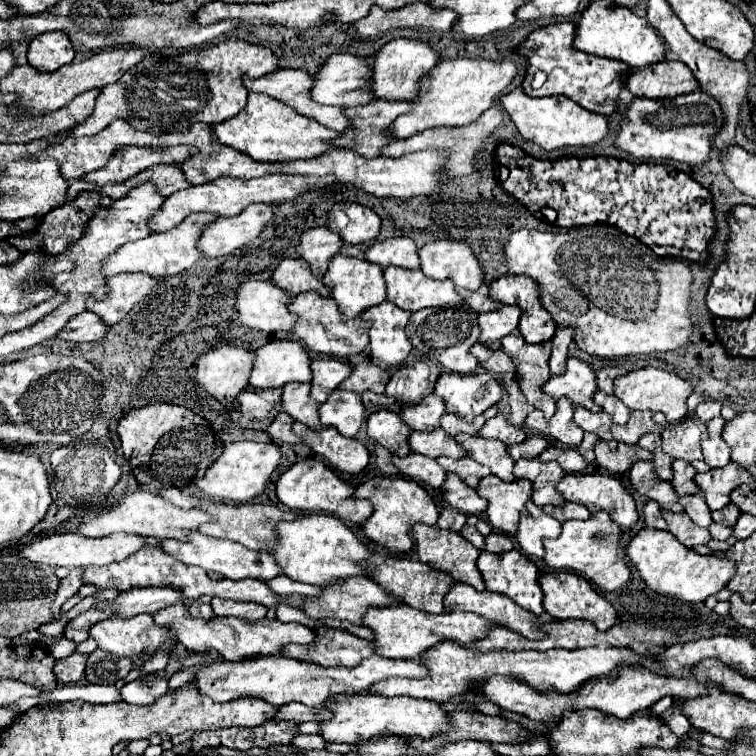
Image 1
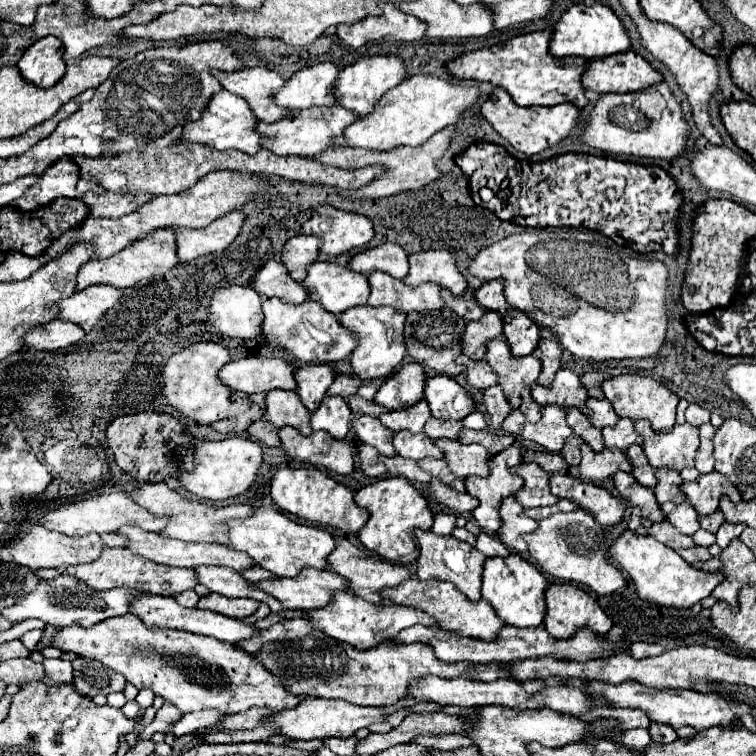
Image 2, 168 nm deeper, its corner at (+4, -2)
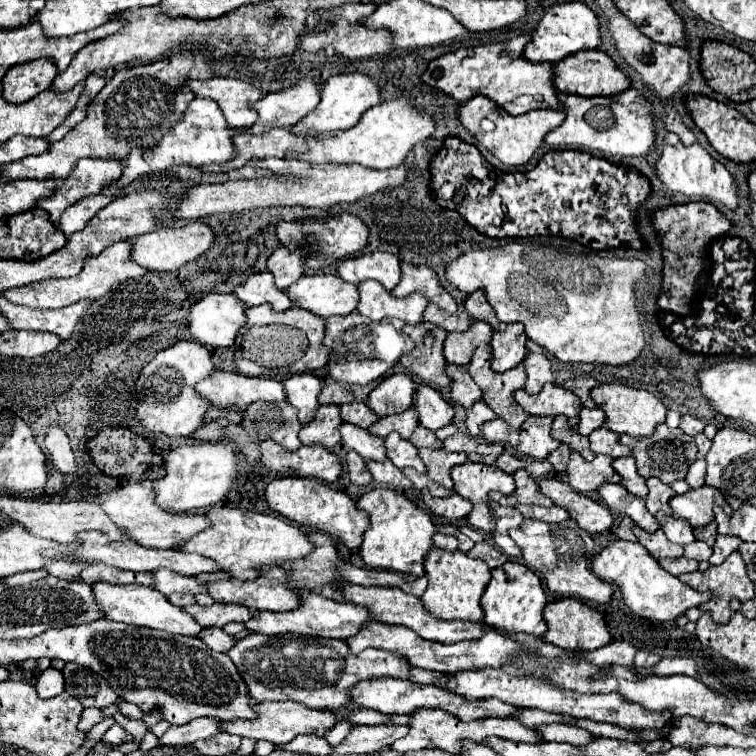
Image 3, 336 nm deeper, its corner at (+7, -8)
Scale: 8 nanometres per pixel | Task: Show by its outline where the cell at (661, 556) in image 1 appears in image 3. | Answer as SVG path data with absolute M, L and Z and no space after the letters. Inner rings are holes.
M613 541L609 543L599 555L595 555L593 563L593 573L599 579L605 579L609 583L615 583L621 587L623 601L625 605L647 619L655 621L673 621L679 615L683 615L691 607L699 607L701 603L711 599L709 591L695 591L687 583L683 583L679 577L667 573L661 569L659 561L641 545L641 543L631 543L631 541Z

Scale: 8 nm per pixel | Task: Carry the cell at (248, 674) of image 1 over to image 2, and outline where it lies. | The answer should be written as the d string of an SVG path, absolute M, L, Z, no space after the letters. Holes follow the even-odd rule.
M132 613L110 617L88 629L60 627L58 633L52 635L50 645L62 653L70 651L78 657L100 661L108 669L124 675L136 689L150 689L166 703L176 705L182 713L202 709L238 713L250 707L282 711L300 701L300 697L286 691L282 677L272 675L250 653L224 641L216 641L214 637L192 635L178 629L146 627L144 621Z

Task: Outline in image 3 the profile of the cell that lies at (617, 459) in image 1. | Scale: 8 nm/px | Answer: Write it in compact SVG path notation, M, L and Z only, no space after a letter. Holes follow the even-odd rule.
M571 451L567 465L569 485L579 493L589 493L599 489L603 483L621 483L621 475L611 467L613 459L609 455L595 455L593 461L585 461L577 451Z

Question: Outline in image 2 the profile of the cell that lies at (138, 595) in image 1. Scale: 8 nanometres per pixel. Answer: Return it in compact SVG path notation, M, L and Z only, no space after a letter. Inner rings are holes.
M66 573L54 577L54 579L42 579L38 583L38 587L28 593L28 597L22 597L20 601L16 601L16 605L10 605L8 609L4 609L4 617L10 623L22 623L26 619L42 619L48 625L80 625L80 627L92 627L108 617L116 617L116 615L126 615L130 609L130 601L140 595L136 589L124 589L124 587L116 587L116 589L108 589L108 591L96 591L96 589L88 589L88 585L84 585L84 581L76 581L76 577L68 577Z

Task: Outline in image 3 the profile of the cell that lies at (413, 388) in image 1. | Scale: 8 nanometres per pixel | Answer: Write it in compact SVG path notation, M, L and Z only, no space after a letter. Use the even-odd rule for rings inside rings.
M407 373L387 375L367 397L367 407L375 411L377 417L397 415L411 407L417 383Z

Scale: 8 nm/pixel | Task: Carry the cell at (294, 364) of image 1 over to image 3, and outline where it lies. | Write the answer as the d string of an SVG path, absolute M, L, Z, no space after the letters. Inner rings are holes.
M215 371L197 383L201 397L221 409L247 409L253 401L285 401L285 387L277 379L247 377L235 371Z

